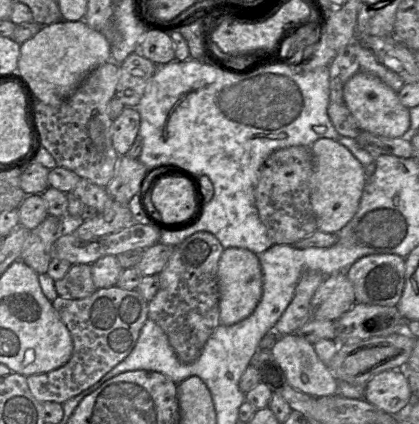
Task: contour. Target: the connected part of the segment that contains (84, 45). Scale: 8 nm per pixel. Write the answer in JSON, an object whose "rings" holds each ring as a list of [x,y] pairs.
{"rings":[[[61,20],[42,26],[35,36],[20,45],[17,71],[38,101],[58,107],[76,91],[90,72],[110,59],[110,43],[101,30],[91,28],[84,20]]]}

